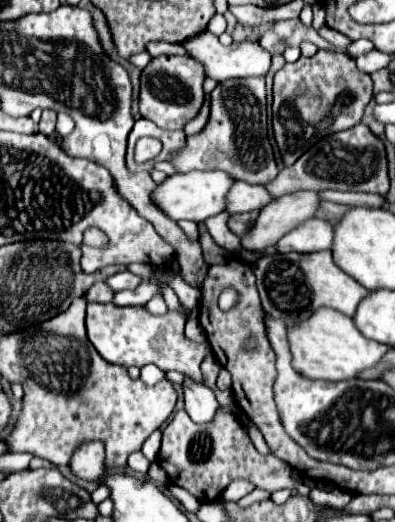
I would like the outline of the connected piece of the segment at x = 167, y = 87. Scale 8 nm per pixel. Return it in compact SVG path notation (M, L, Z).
M154 57L152 63L142 71L140 87L140 113L144 119L156 123L162 129L184 129L194 119L204 103L204 65L192 57Z

